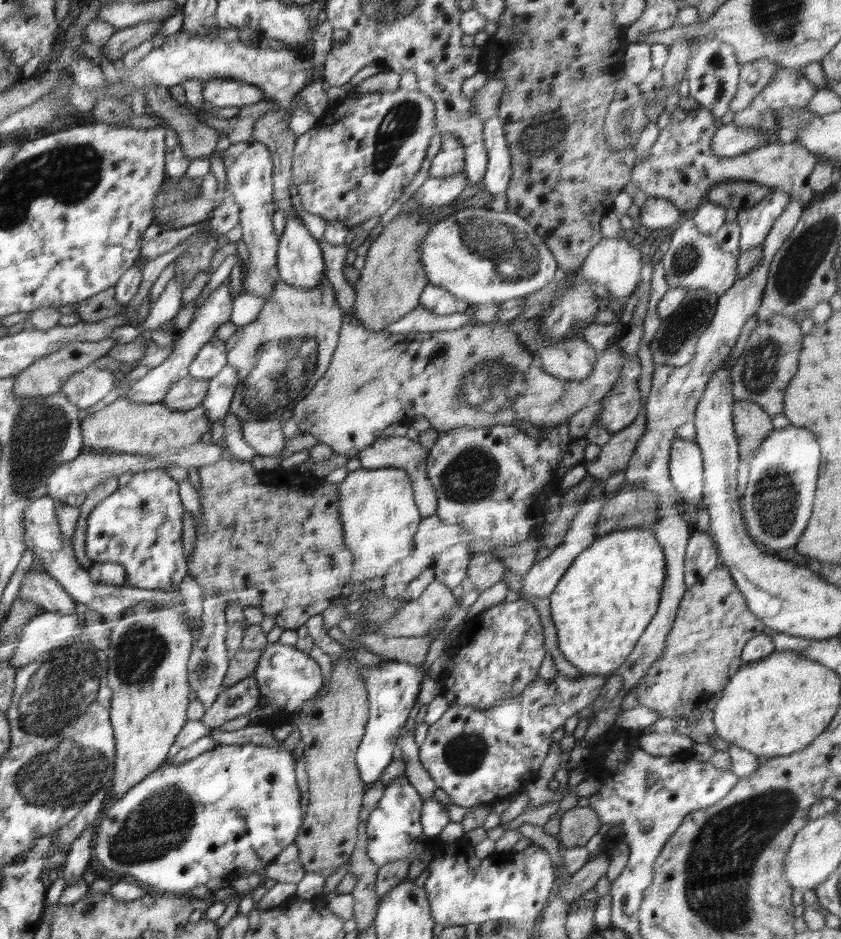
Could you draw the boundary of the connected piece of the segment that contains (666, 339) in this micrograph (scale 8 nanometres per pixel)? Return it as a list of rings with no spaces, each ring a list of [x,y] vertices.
[[[690,289],[686,298],[680,302],[680,306],[661,320],[661,325],[652,337],[649,345],[654,366],[672,365],[682,366],[688,363],[694,356],[698,337],[704,329],[710,325],[712,317],[716,314],[719,295],[714,292],[707,292],[705,289]]]

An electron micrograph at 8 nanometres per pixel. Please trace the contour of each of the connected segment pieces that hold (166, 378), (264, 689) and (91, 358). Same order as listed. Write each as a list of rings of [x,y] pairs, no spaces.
[[[226,279],[216,290],[210,292],[210,295],[200,307],[195,309],[190,325],[186,327],[186,330],[182,331],[180,339],[176,341],[176,345],[174,345],[174,349],[172,349],[172,353],[168,355],[168,358],[162,364],[156,366],[156,368],[150,369],[143,378],[132,382],[130,391],[126,393],[127,399],[130,402],[136,403],[160,403],[162,400],[165,400],[168,389],[189,374],[189,366],[192,364],[194,356],[198,354],[198,350],[202,348],[202,344],[212,340],[216,329],[229,321],[232,303],[230,279]]]
[[[278,641],[267,644],[266,648],[262,649],[262,656],[253,674],[260,689],[260,698],[263,697],[266,705],[263,710],[264,716],[268,717],[266,720],[280,718],[292,713],[292,710],[296,711],[298,705],[312,698],[323,686],[323,676],[318,663],[295,646],[286,646]]]
[[[104,338],[101,341],[72,341],[64,345],[62,349],[54,351],[46,356],[38,357],[34,363],[16,375],[15,394],[16,397],[38,397],[46,395],[56,395],[63,387],[66,378],[70,378],[76,370],[88,367],[98,358],[105,356],[108,351],[118,344],[113,338]]]

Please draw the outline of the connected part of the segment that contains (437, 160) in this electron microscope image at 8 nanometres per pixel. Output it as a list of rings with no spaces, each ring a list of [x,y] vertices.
[[[442,134],[442,144],[432,158],[429,174],[432,178],[456,176],[465,170],[465,147],[454,134]]]

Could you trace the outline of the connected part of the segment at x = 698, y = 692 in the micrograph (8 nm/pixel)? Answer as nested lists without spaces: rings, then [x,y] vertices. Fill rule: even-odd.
[[[717,566],[704,580],[687,588],[678,606],[672,629],[666,637],[666,647],[662,649],[662,655],[636,683],[637,706],[646,706],[654,710],[658,718],[688,715],[694,708],[712,700],[714,694],[726,686],[730,677],[743,665],[741,654],[744,645],[765,630],[764,623],[748,610],[746,599],[736,587],[730,571],[724,566]]]

